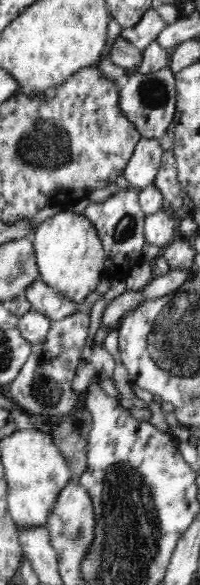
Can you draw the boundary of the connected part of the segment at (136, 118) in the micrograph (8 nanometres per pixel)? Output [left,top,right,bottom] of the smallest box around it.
[118,67,176,140]

